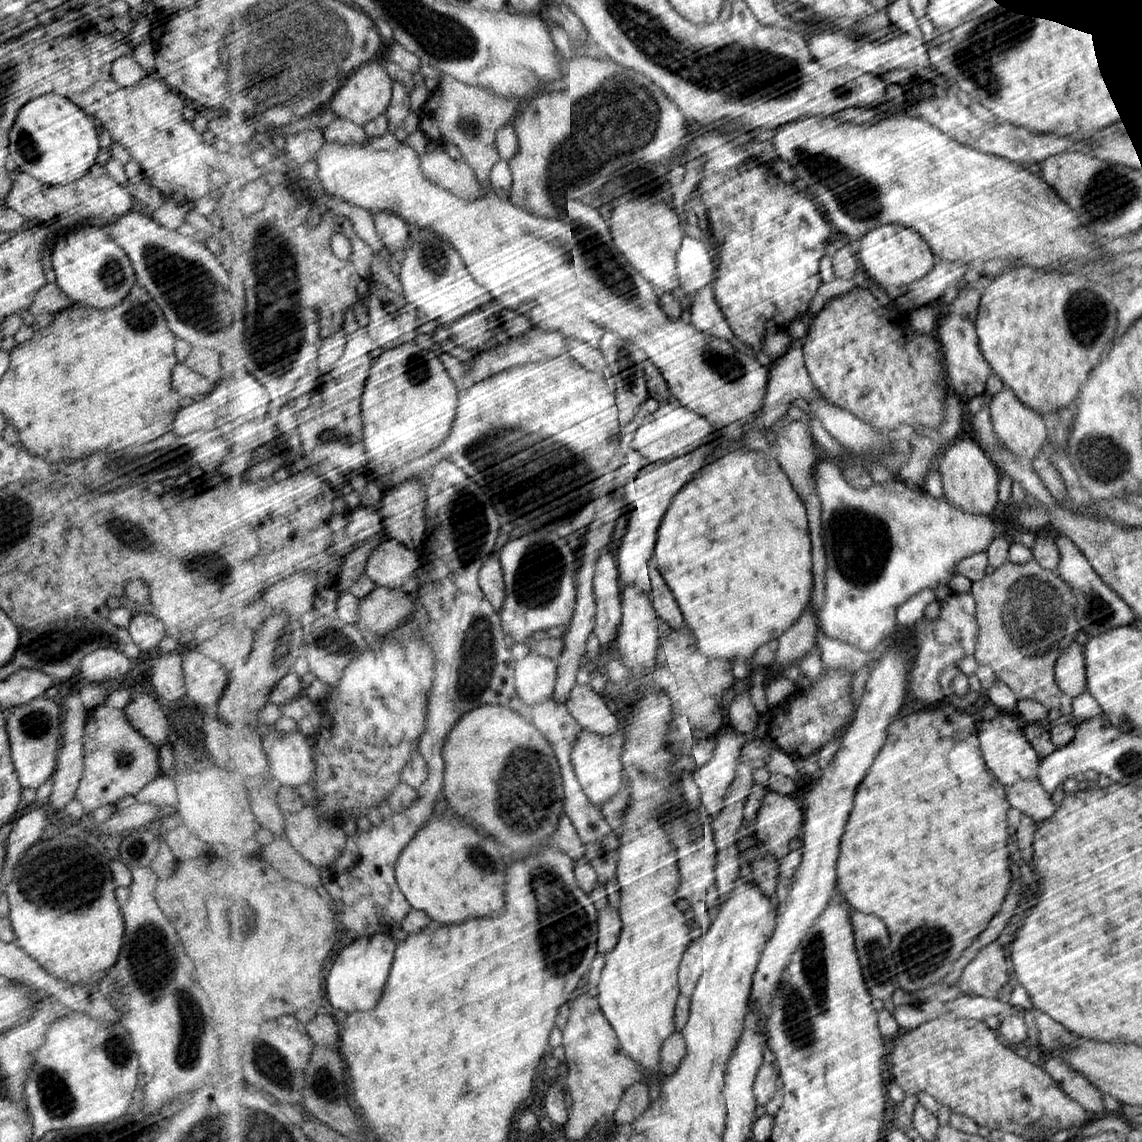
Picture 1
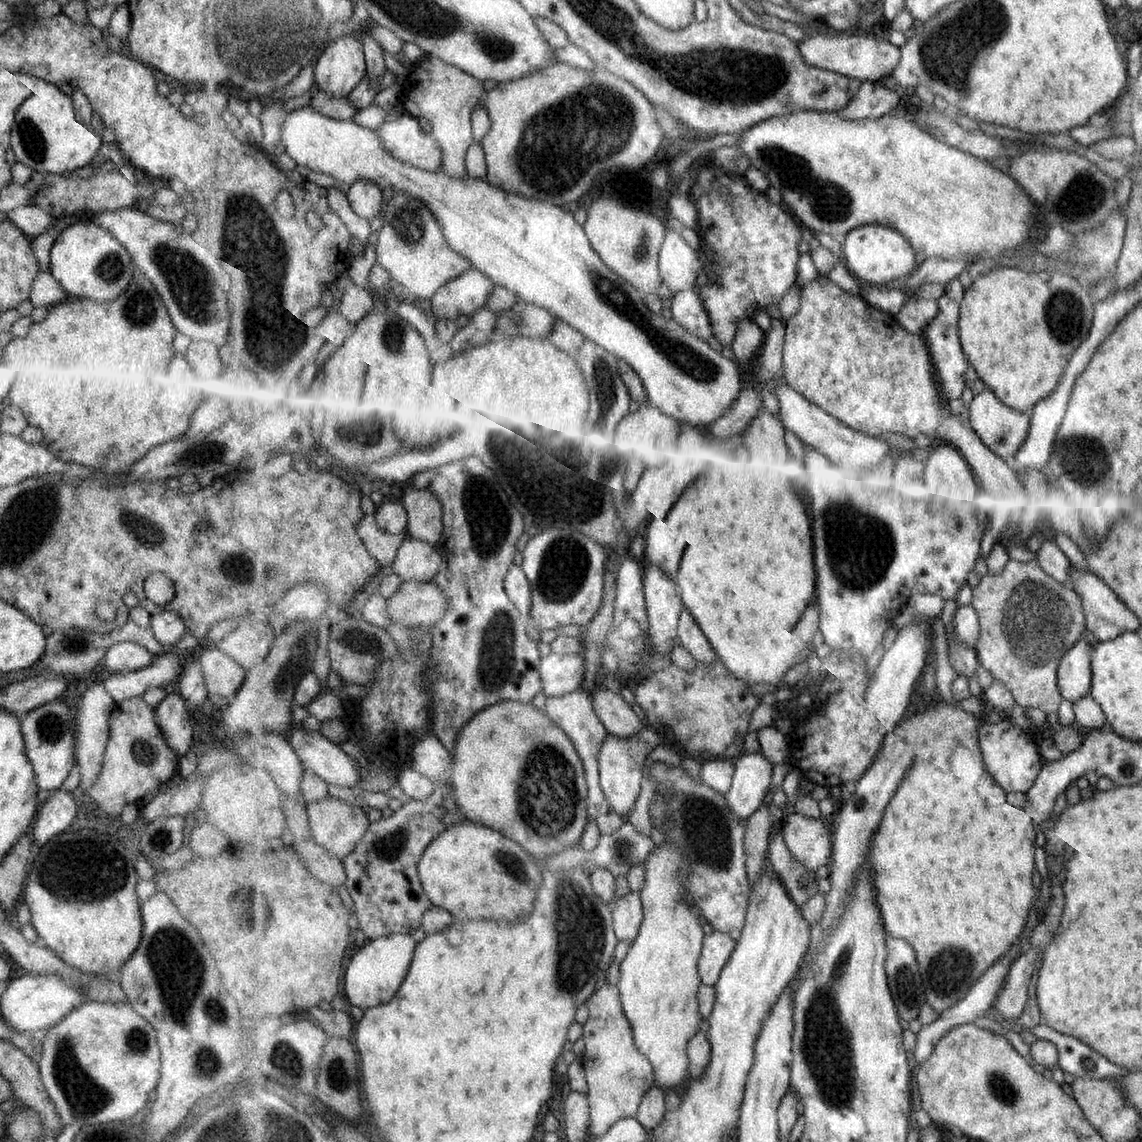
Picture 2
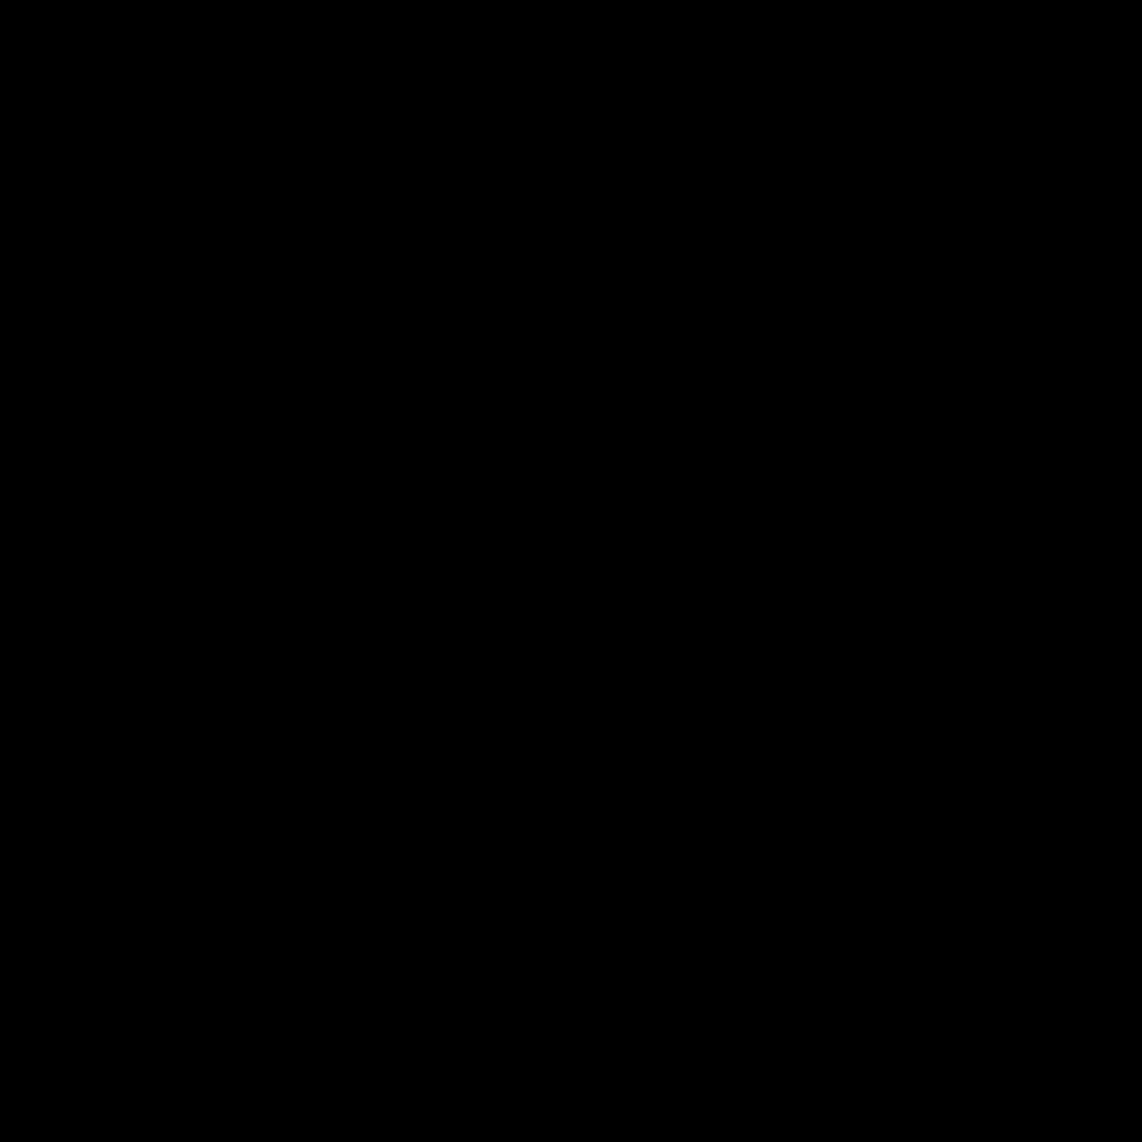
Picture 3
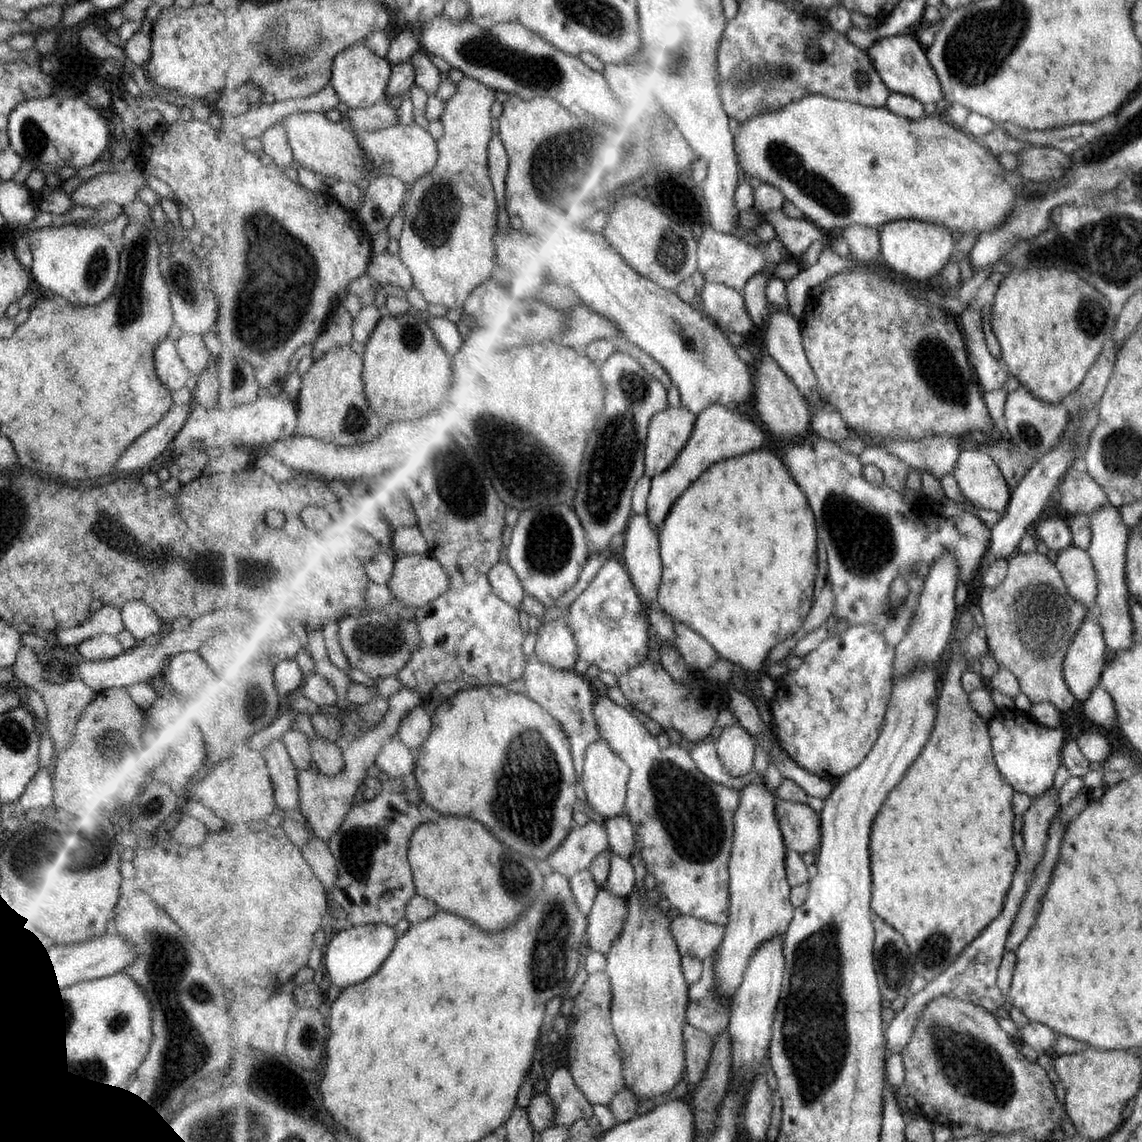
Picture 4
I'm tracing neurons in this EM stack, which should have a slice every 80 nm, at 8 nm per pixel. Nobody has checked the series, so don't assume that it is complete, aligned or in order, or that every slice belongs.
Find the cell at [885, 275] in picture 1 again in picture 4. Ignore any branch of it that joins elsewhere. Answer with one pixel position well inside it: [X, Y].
[915, 249]

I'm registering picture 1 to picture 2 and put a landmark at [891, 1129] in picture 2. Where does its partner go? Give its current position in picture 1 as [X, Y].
[866, 1105]

